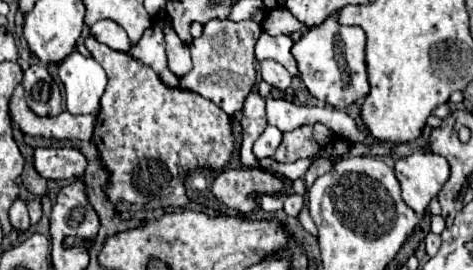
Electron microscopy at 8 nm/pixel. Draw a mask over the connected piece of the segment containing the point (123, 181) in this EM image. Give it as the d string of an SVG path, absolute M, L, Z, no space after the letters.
M93 35L85 39L85 47L91 51L93 59L105 69L109 77L109 83L101 97L101 111L97 115L97 125L93 133L93 143L97 145L103 165L109 171L107 197L115 203L117 211L185 207L190 202L185 188L187 173L197 167L219 171L223 169L225 159L229 159L233 153L229 115L221 107L193 91L167 87L151 67L139 63L129 53L113 51L111 47L99 43Z

